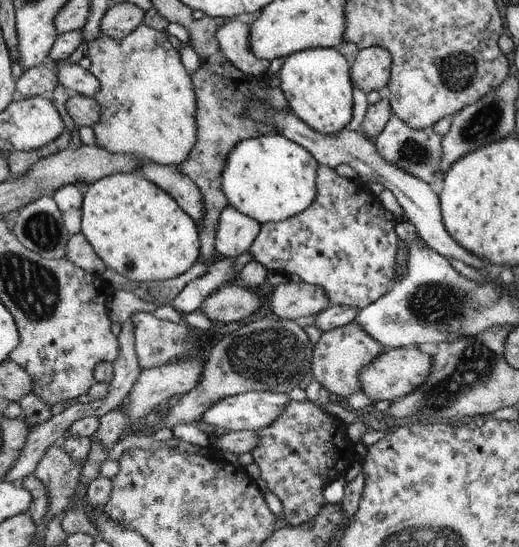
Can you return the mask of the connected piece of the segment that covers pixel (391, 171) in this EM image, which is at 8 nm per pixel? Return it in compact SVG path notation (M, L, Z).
M249 99L247 104L250 119L255 119L259 123L272 125L278 133L286 138L299 143L300 146L307 148L314 155L320 165L336 168L339 164L348 164L358 172L359 180L364 184L380 183L388 188L396 196L400 206L404 210L404 215L416 227L417 234L422 241L439 252L444 257L457 258L474 268L486 267L487 261L481 257L473 255L470 251L462 248L446 230L443 225L443 216L441 213L441 202L438 195L438 188L424 182L421 178L411 175L406 170L402 170L396 163L387 161L378 151L375 142L364 136L360 131L342 131L340 134L322 134L316 132L310 125L302 122L298 116L292 113L279 113L269 107L266 107L261 101Z

